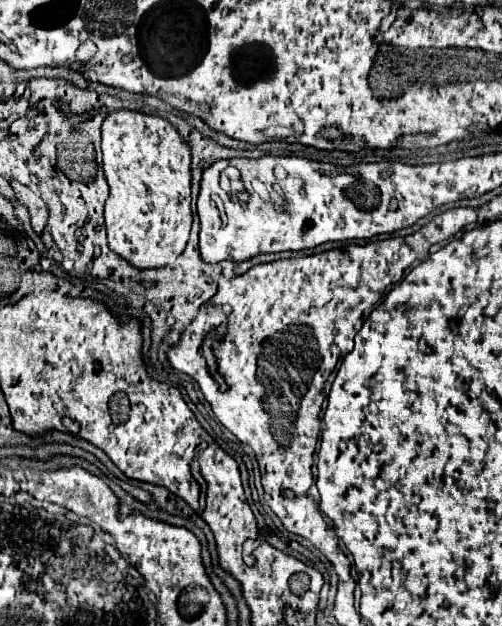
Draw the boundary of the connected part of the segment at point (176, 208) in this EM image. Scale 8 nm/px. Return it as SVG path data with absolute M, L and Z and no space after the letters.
M115 111L103 121L103 171L109 183L109 199L105 203L105 225L107 225L107 241L109 249L129 261L137 269L163 267L167 261L175 261L179 253L183 253L189 241L191 229L191 153L187 143L181 139L177 129L153 115L137 113L137 111Z

